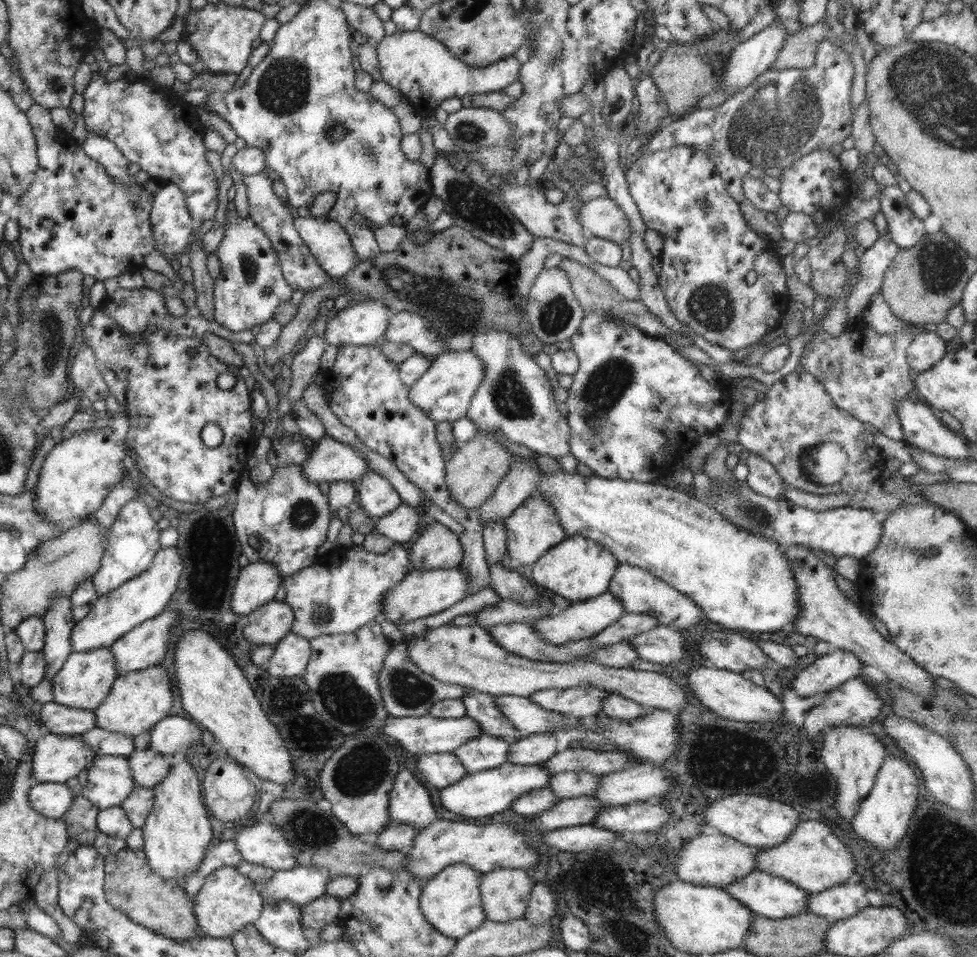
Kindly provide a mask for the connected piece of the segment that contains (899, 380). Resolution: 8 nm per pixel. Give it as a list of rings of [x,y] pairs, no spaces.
[[[862,314],[852,327],[838,336],[832,336],[824,329],[813,335],[805,344],[799,366],[802,366],[806,372],[815,376],[816,380],[822,383],[825,391],[831,396],[838,408],[850,413],[864,424],[874,425],[878,432],[888,436],[888,438],[902,441],[904,431],[902,431],[902,425],[898,419],[898,402],[908,398],[908,393],[915,386],[913,371],[908,364],[906,354],[910,342],[920,332],[924,333],[925,330],[920,330],[916,323],[912,323],[912,327],[902,329],[902,331],[894,331],[890,335],[876,333],[876,330],[868,325],[868,321],[864,319],[864,314]]]

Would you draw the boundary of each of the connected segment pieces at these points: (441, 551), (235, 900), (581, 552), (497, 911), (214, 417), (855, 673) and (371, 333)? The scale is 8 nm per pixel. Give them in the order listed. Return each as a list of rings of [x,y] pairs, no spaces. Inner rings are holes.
[[[428,524],[424,534],[413,544],[409,555],[415,570],[450,569],[459,567],[464,559],[460,538],[444,524]]]
[[[226,865],[212,871],[202,882],[200,892],[192,898],[200,937],[231,937],[236,931],[255,923],[262,912],[265,900],[254,881],[242,875],[235,865]]]
[[[582,536],[566,537],[556,547],[550,548],[527,573],[535,586],[552,590],[572,601],[582,601],[606,592],[612,576],[621,563],[601,544]]]
[[[496,868],[480,878],[480,899],[486,919],[508,922],[524,917],[532,892],[531,873],[520,868]]]
[[[99,308],[94,309],[88,324],[82,326],[82,336],[82,344],[90,345],[94,349],[96,360],[102,360],[108,370],[127,370],[126,445],[135,451],[138,468],[150,480],[150,485],[172,500],[199,505],[212,498],[217,499],[236,487],[240,477],[250,466],[248,462],[258,439],[252,426],[252,389],[240,375],[239,367],[227,365],[210,354],[200,337],[184,337],[160,328],[144,332],[144,336],[126,336],[120,332],[116,322]],[[223,372],[230,372],[236,378],[236,383],[229,390],[222,390],[216,385],[216,378]],[[206,424],[216,424],[223,431],[222,443],[217,448],[206,446],[200,437]]]
[[[838,649],[833,654],[822,654],[808,667],[798,670],[787,689],[794,690],[801,697],[809,697],[818,692],[829,692],[844,684],[850,678],[863,676],[865,664],[852,652]]]
[[[368,299],[352,302],[331,319],[324,330],[324,339],[337,347],[345,344],[380,344],[392,320],[386,303]]]

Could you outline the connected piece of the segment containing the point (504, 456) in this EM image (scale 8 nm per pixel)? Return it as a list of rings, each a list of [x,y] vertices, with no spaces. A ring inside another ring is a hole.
[[[477,431],[476,434],[460,445],[454,456],[445,462],[444,474],[449,492],[453,499],[468,509],[480,509],[483,503],[495,492],[498,484],[510,470],[515,456],[494,438],[493,433]]]

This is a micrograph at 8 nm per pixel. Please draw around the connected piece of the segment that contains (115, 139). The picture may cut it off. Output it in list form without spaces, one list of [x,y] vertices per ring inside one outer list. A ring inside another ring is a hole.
[[[99,72],[84,90],[82,118],[85,128],[110,140],[128,163],[134,163],[151,178],[162,178],[180,187],[186,196],[188,214],[197,226],[212,220],[218,210],[218,184],[212,166],[206,160],[209,150],[203,140],[204,128],[188,107],[170,89],[128,73],[121,80],[105,80]]]

